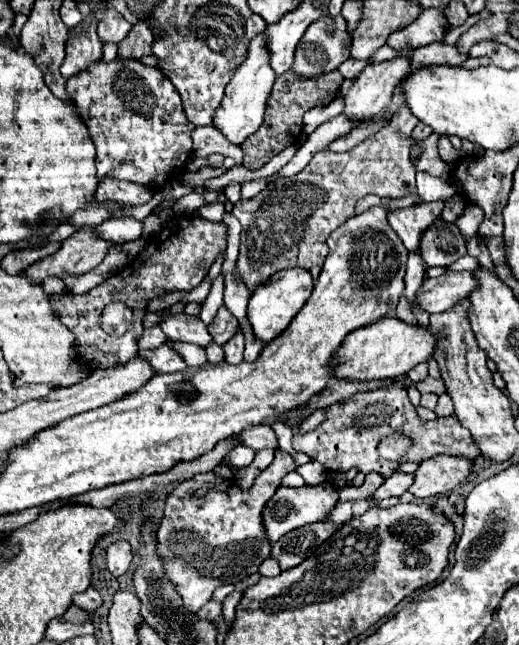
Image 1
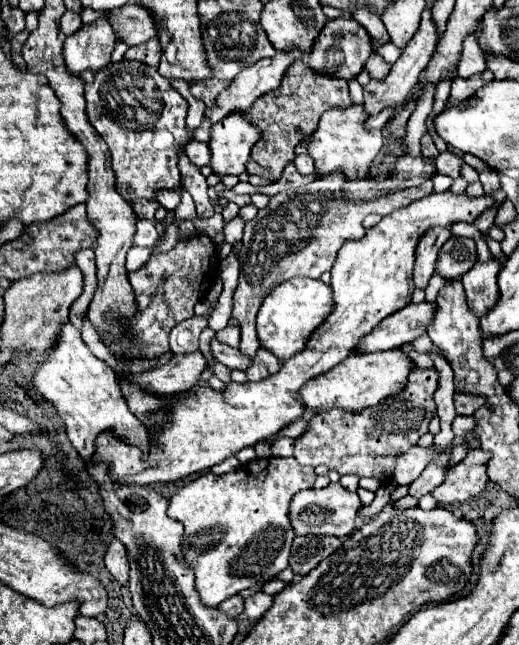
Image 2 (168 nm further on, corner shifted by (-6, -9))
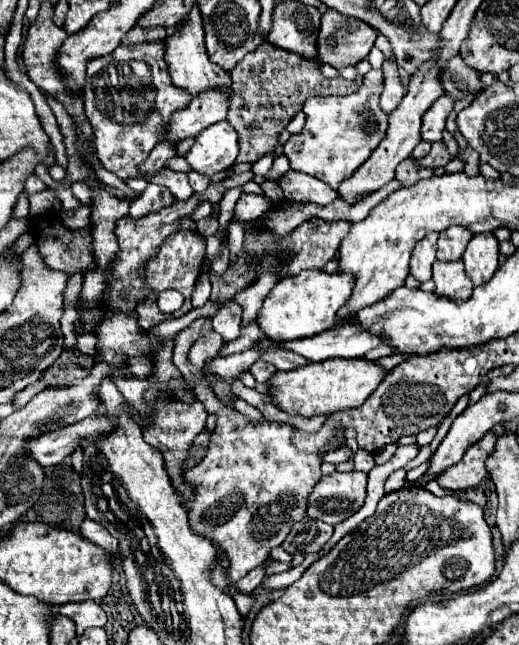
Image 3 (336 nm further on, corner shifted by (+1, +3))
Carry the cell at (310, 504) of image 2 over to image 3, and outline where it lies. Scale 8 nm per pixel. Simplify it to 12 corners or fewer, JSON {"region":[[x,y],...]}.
{"region":[[333,472],[311,492],[307,516],[339,524],[365,502],[367,472]]}

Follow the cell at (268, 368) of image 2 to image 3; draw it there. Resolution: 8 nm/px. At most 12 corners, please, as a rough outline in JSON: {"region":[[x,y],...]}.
{"region":[[255,362],[251,374],[257,382],[267,382],[277,368]]}

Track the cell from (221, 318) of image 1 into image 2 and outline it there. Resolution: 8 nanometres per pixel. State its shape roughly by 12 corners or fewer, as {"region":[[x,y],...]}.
{"region":[[228,324],[216,332],[216,340],[238,348],[240,328],[238,324]]}

